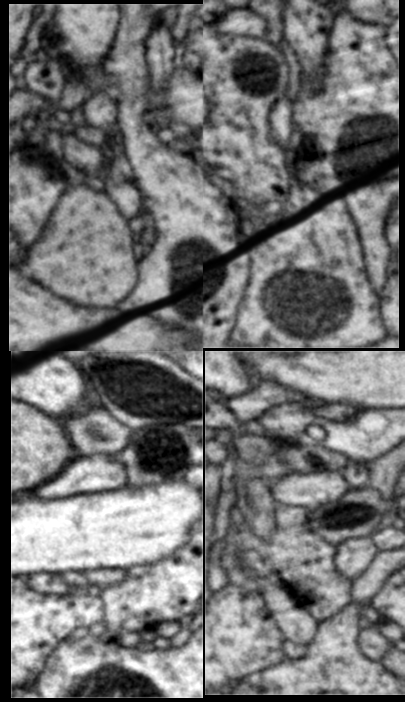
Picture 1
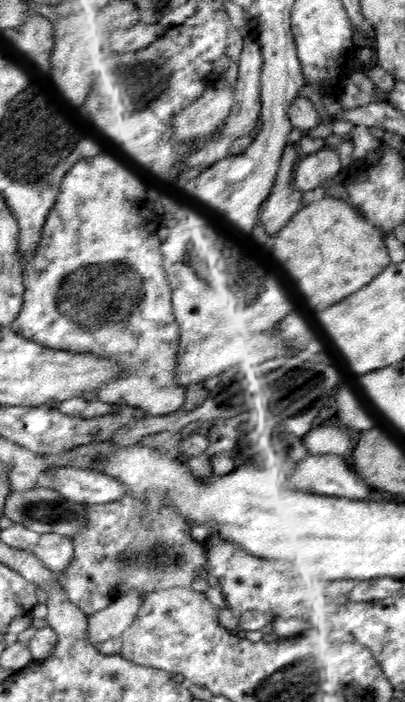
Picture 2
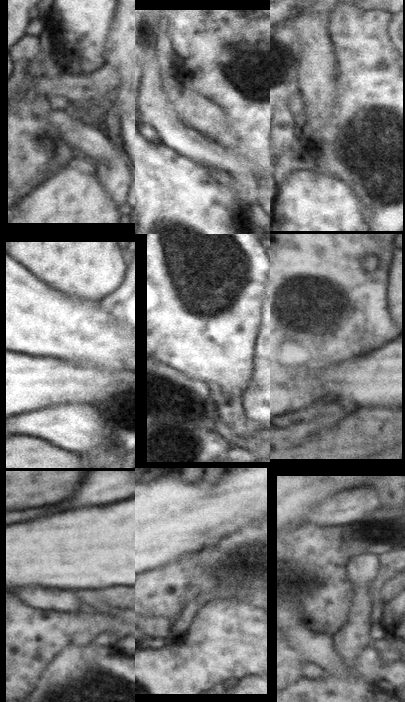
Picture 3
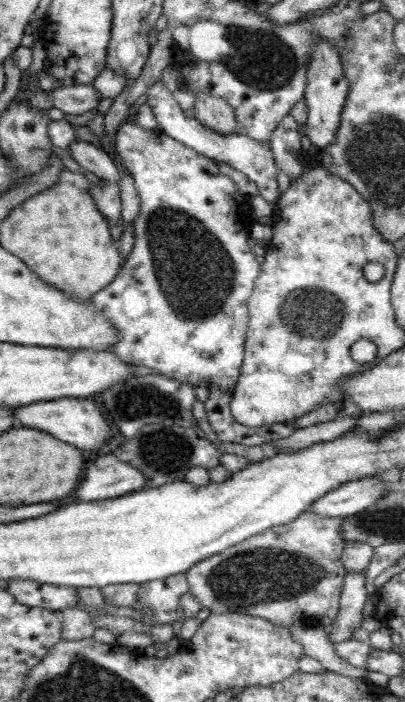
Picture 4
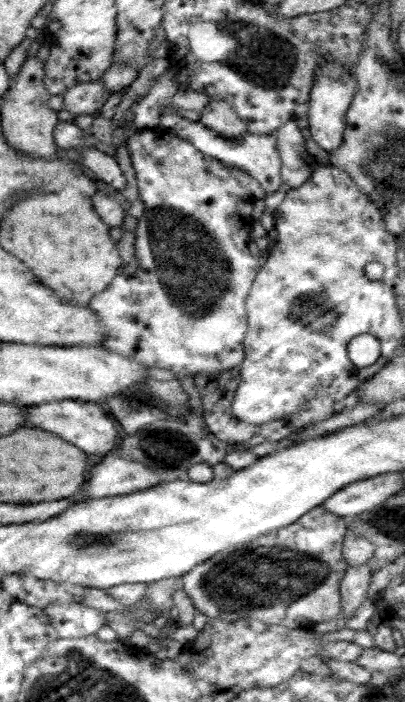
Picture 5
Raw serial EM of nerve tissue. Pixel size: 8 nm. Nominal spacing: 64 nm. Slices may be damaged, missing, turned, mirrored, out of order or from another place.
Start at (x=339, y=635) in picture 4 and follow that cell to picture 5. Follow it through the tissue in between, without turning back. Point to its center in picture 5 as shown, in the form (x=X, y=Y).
(x=354, y=585)

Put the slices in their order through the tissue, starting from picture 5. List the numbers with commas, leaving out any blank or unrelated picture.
5, 4, 3, 2, 1

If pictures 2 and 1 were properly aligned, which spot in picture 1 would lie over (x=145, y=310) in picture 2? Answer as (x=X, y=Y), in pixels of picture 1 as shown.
(x=260, y=317)

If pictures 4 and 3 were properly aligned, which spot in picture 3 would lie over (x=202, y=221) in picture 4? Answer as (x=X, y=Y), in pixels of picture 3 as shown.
(x=202, y=231)

